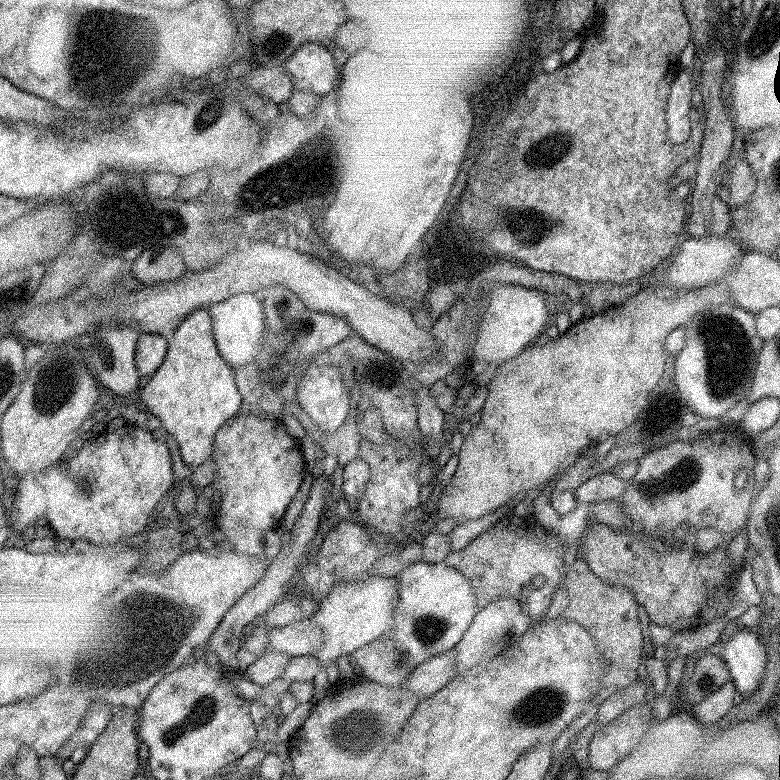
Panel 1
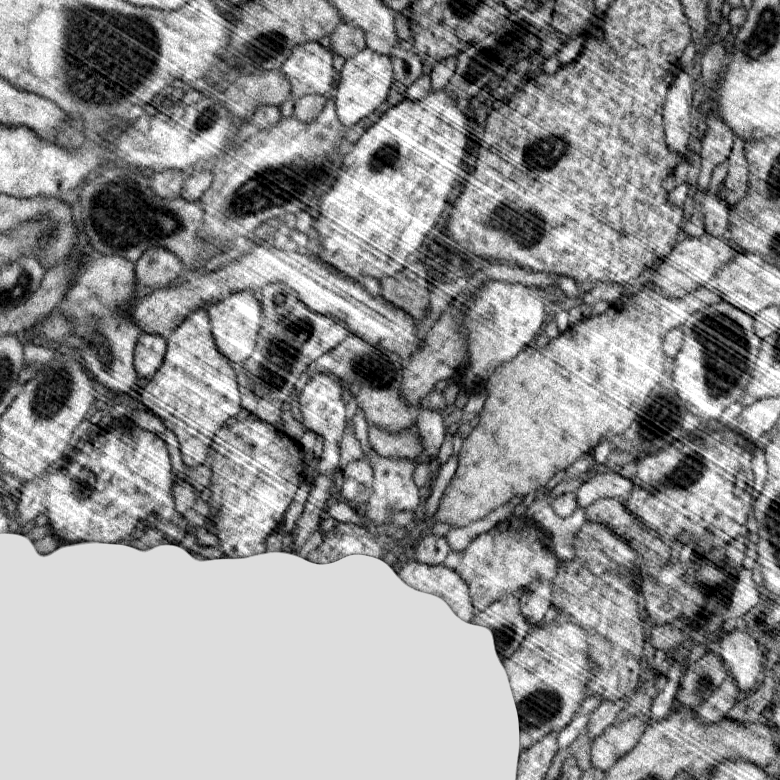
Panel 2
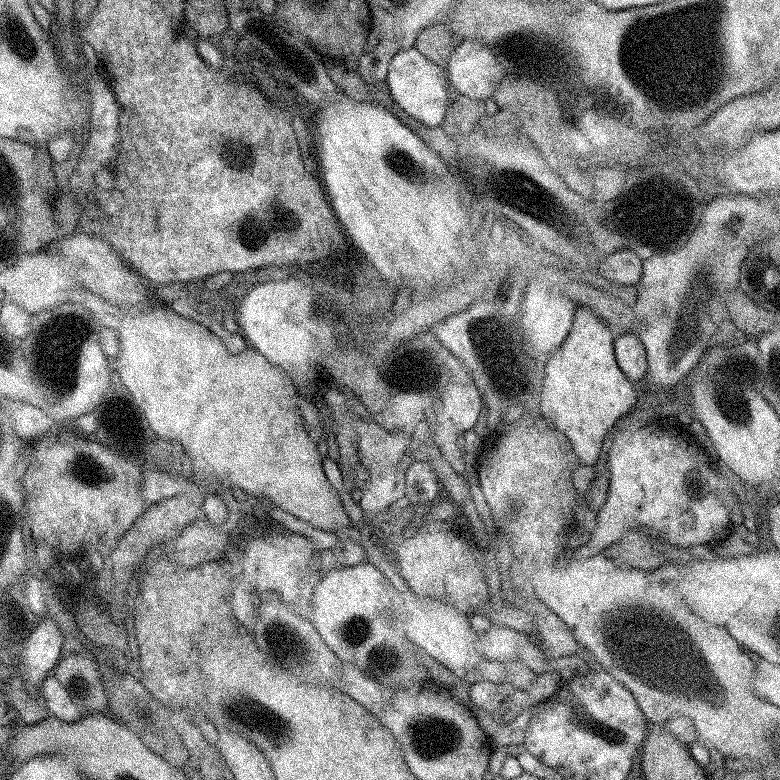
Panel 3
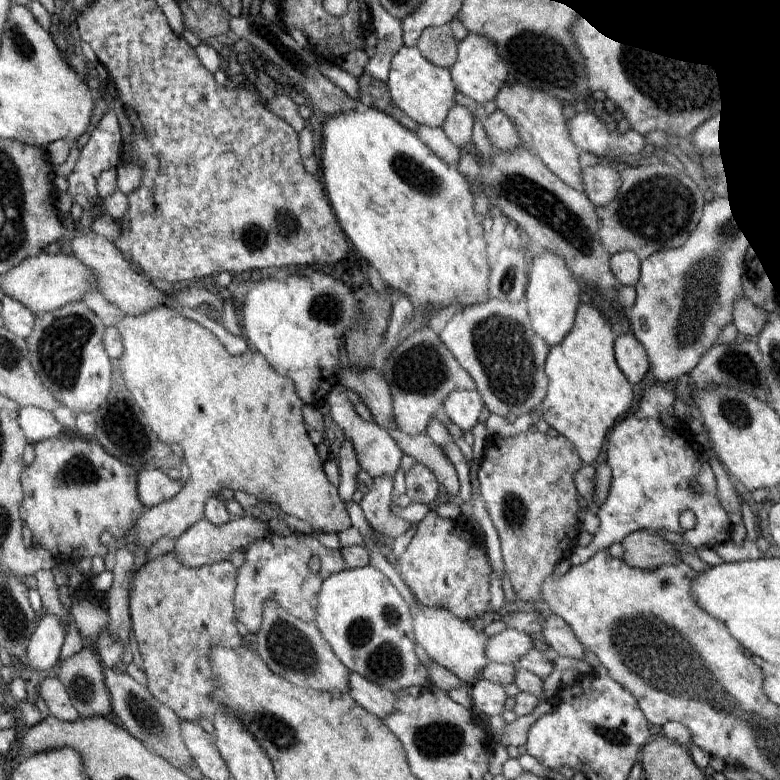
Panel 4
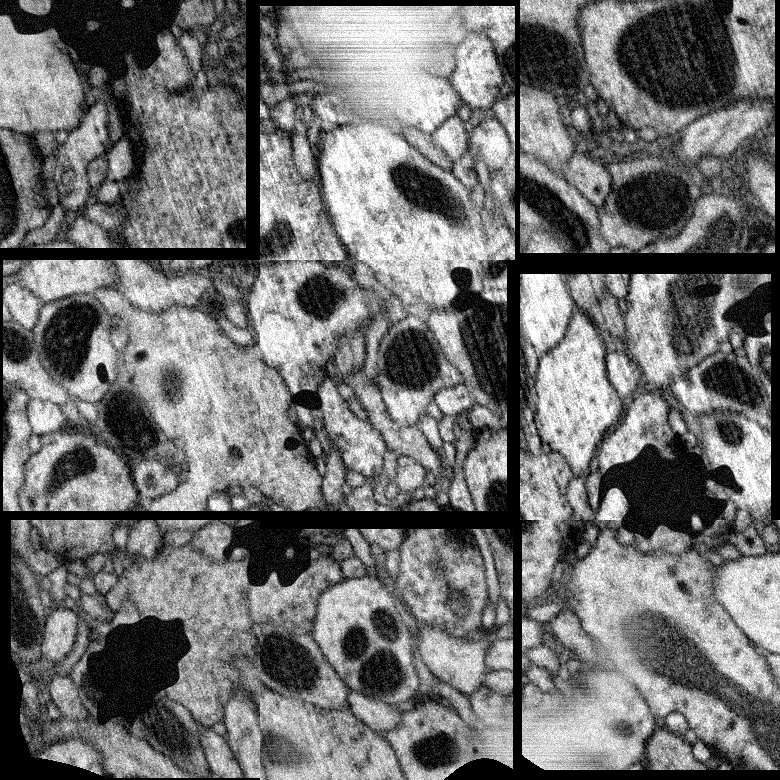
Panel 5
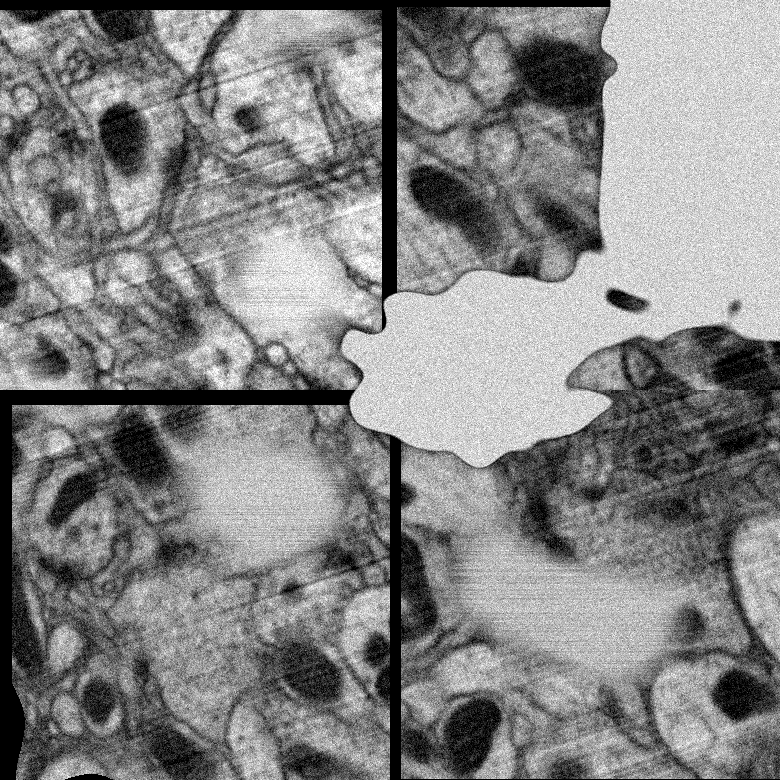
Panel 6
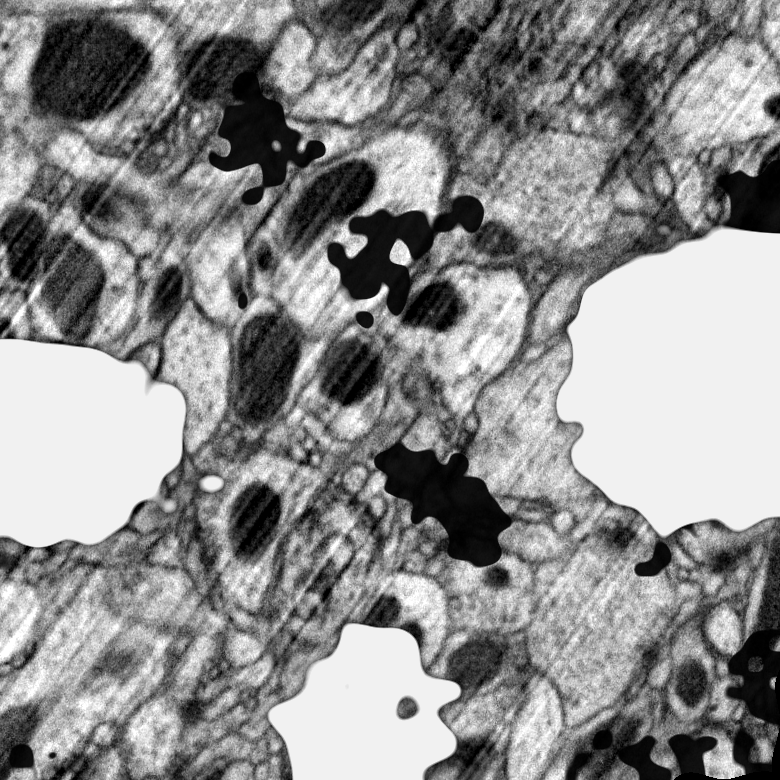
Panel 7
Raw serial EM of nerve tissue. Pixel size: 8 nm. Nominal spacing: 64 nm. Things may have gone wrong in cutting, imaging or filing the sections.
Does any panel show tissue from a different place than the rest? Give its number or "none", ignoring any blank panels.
none

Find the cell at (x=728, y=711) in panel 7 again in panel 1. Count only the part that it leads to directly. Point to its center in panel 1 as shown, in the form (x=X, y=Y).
(x=708, y=712)

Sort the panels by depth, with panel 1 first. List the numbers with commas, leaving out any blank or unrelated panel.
1, 2, 3, 4, 5, 6, 7

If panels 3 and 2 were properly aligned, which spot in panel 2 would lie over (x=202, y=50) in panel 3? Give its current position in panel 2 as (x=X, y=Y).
(x=577, y=50)

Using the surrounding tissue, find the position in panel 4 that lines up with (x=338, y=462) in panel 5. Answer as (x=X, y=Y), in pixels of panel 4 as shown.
(x=351, y=472)

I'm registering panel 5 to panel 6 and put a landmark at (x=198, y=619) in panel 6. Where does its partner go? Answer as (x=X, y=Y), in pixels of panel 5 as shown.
(x=197, y=602)

